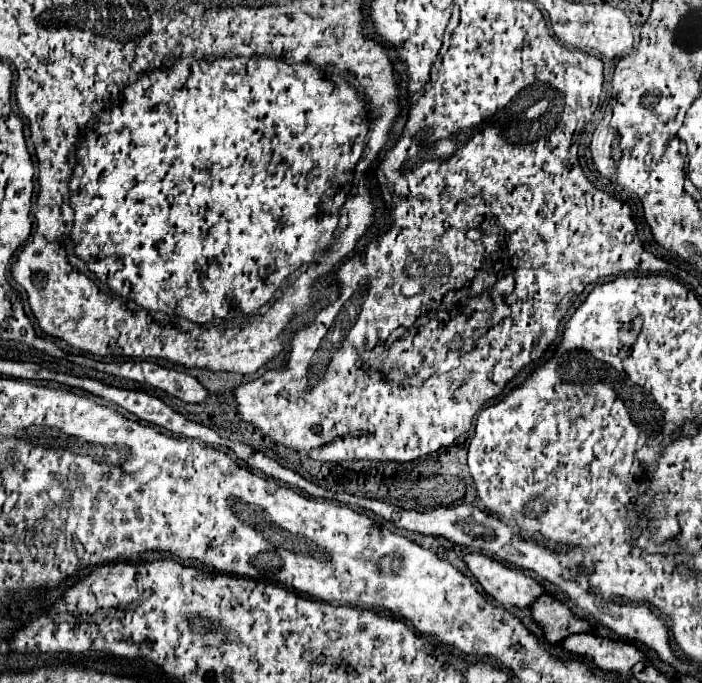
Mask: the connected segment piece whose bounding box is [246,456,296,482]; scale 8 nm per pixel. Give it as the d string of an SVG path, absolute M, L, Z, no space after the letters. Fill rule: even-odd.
M252 456L246 460L246 464L248 466L252 466L252 468L256 468L258 472L262 472L262 474L266 474L266 476L272 476L272 478L276 478L276 480L292 480L292 482L296 482L296 474L294 472L286 472L286 468L280 468L280 464L278 462L274 462L274 460L270 460L270 458L266 458L266 460L252 460Z

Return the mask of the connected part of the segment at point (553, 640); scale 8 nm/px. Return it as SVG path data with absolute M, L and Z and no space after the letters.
M552 594L540 596L532 606L532 616L534 620L542 626L546 640L550 644L558 644L570 634L580 634L580 632L592 632L594 626L586 618L578 618L570 612L570 608L562 602L558 602Z

